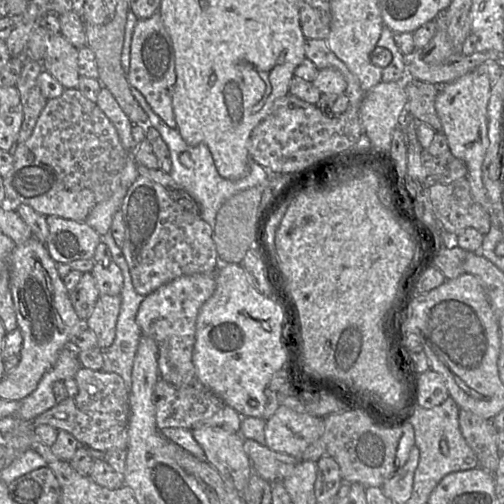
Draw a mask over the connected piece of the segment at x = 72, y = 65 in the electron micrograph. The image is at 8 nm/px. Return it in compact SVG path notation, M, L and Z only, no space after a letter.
M51 33L42 67L65 89L77 88L79 82L78 49L61 33Z

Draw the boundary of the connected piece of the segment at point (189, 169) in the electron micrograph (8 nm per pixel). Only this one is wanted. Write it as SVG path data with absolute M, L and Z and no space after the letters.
M131 86L130 88L132 95L148 116L148 126L152 126L160 133L162 139L164 140L170 151L172 169L168 174L170 174L174 181L181 187L183 187L196 200L200 207L201 218L210 226L212 226L212 228L214 226L215 217L218 210L225 202L225 200L227 200L229 197L241 190L254 186L268 186L267 172L274 171L270 170L269 168L265 168L251 158L249 159L249 171L246 176L237 180L229 180L223 178L218 173L211 152L206 144L200 143L195 146L187 144L180 135L177 128L171 128L166 125L163 120L152 110L145 97L141 94L139 90Z

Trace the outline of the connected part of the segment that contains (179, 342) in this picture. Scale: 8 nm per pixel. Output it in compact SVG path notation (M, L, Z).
M215 274L184 275L145 296L139 306L137 323L141 333L153 338L158 346L160 377L177 387L187 386L198 381L192 360L196 320L200 308L213 295L215 289Z

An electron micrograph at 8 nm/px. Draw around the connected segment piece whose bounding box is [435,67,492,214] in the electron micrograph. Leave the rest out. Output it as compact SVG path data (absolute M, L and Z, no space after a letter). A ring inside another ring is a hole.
M479 67L453 82L439 86L435 100L437 115L443 127L451 153L463 161L467 167L466 179L475 201L492 214L492 204L482 181L482 164L489 148L487 107L491 95L492 82Z

